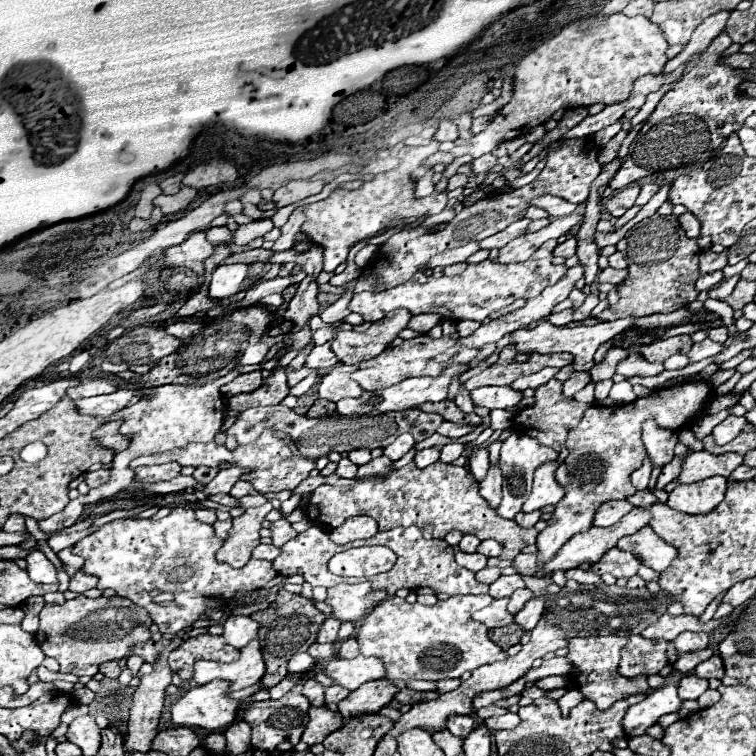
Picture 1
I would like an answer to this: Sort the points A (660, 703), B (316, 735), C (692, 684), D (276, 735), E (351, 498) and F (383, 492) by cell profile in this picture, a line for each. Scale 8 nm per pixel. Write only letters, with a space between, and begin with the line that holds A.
A
B
C
D
E F

